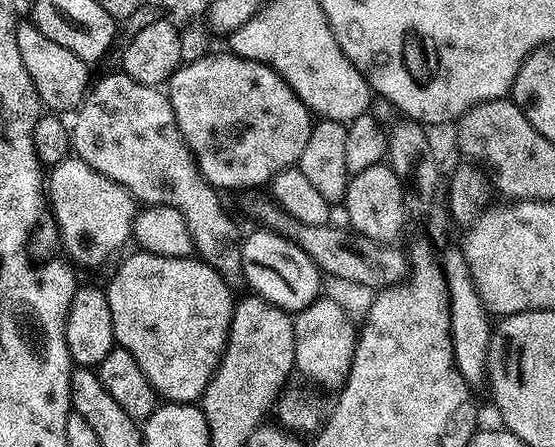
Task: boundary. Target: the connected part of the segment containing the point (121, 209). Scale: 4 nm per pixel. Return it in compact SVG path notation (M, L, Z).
M70 157L51 168L47 175L47 195L50 200L61 202L59 239L64 254L78 268L101 267L125 242L130 242L139 212L138 200L115 181L103 177L103 173L95 173L81 159Z

